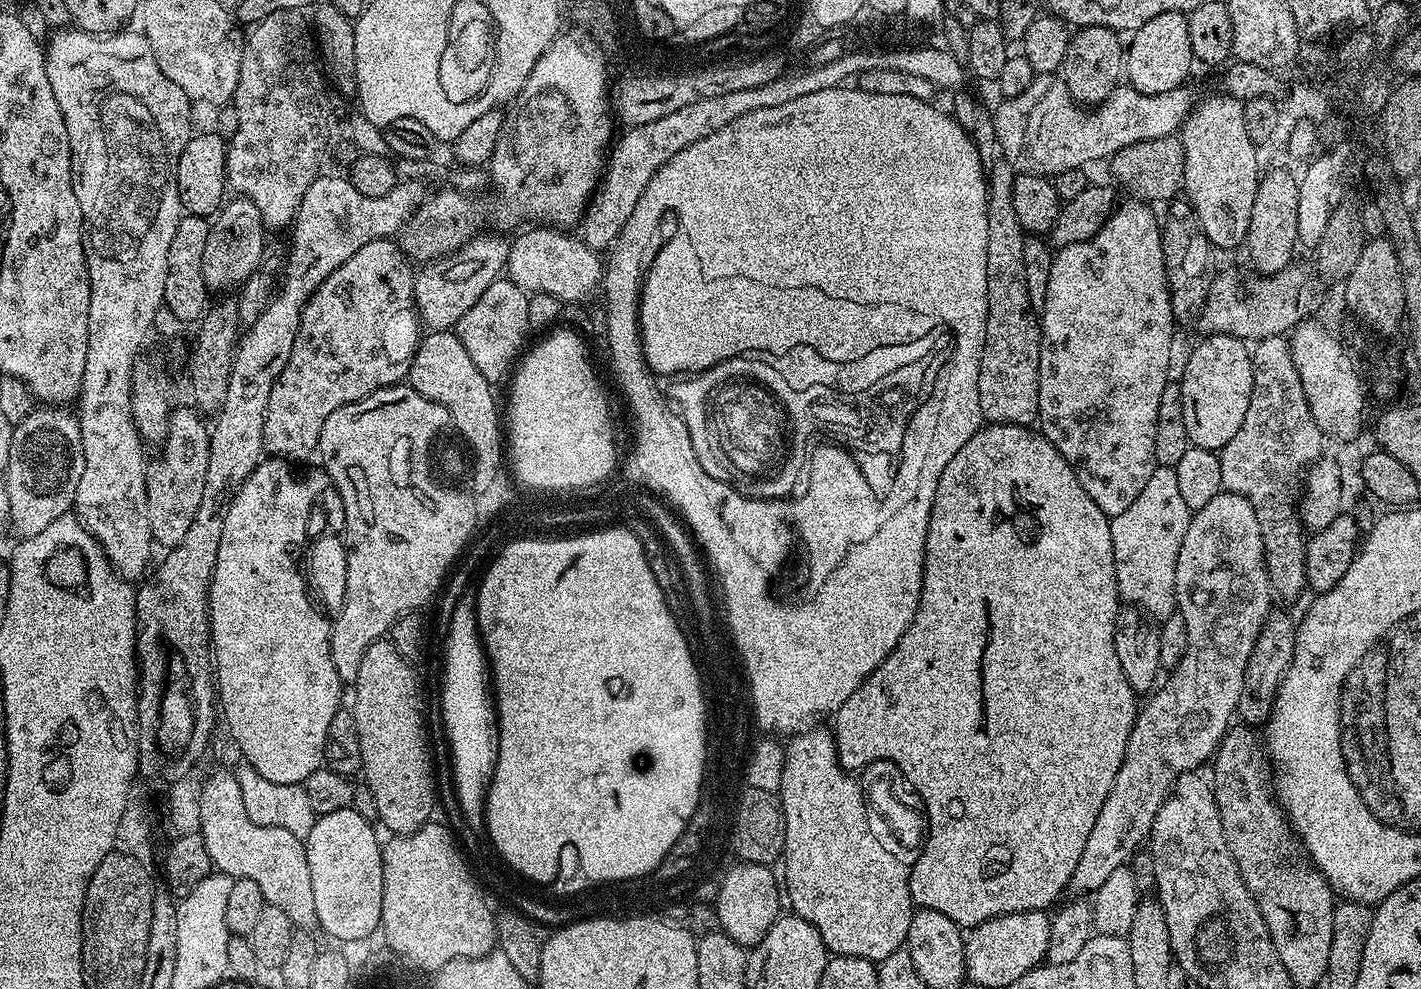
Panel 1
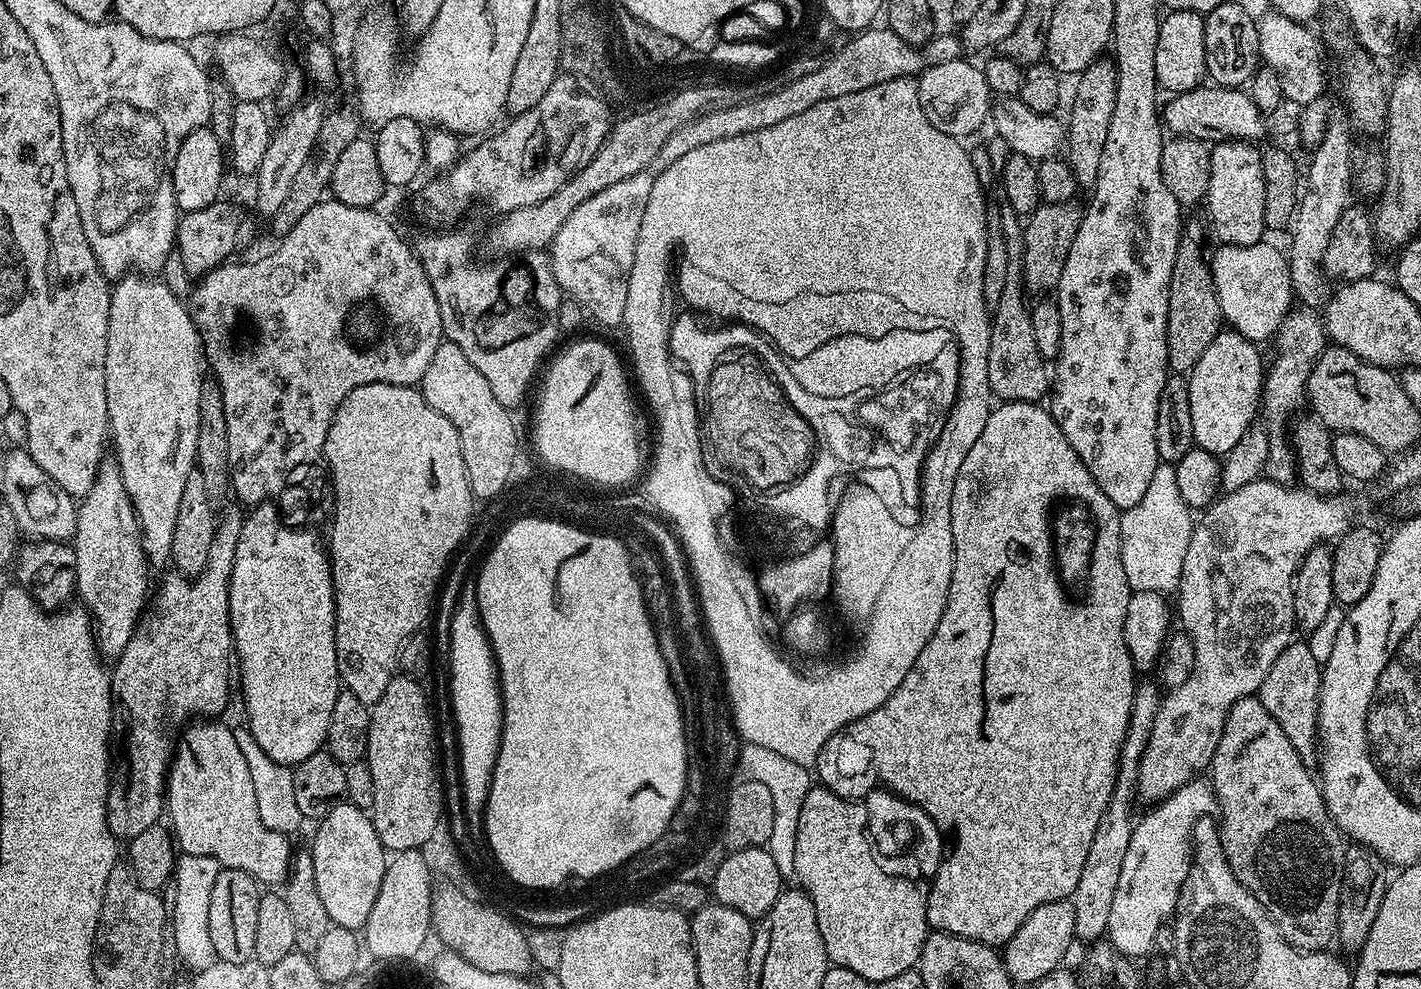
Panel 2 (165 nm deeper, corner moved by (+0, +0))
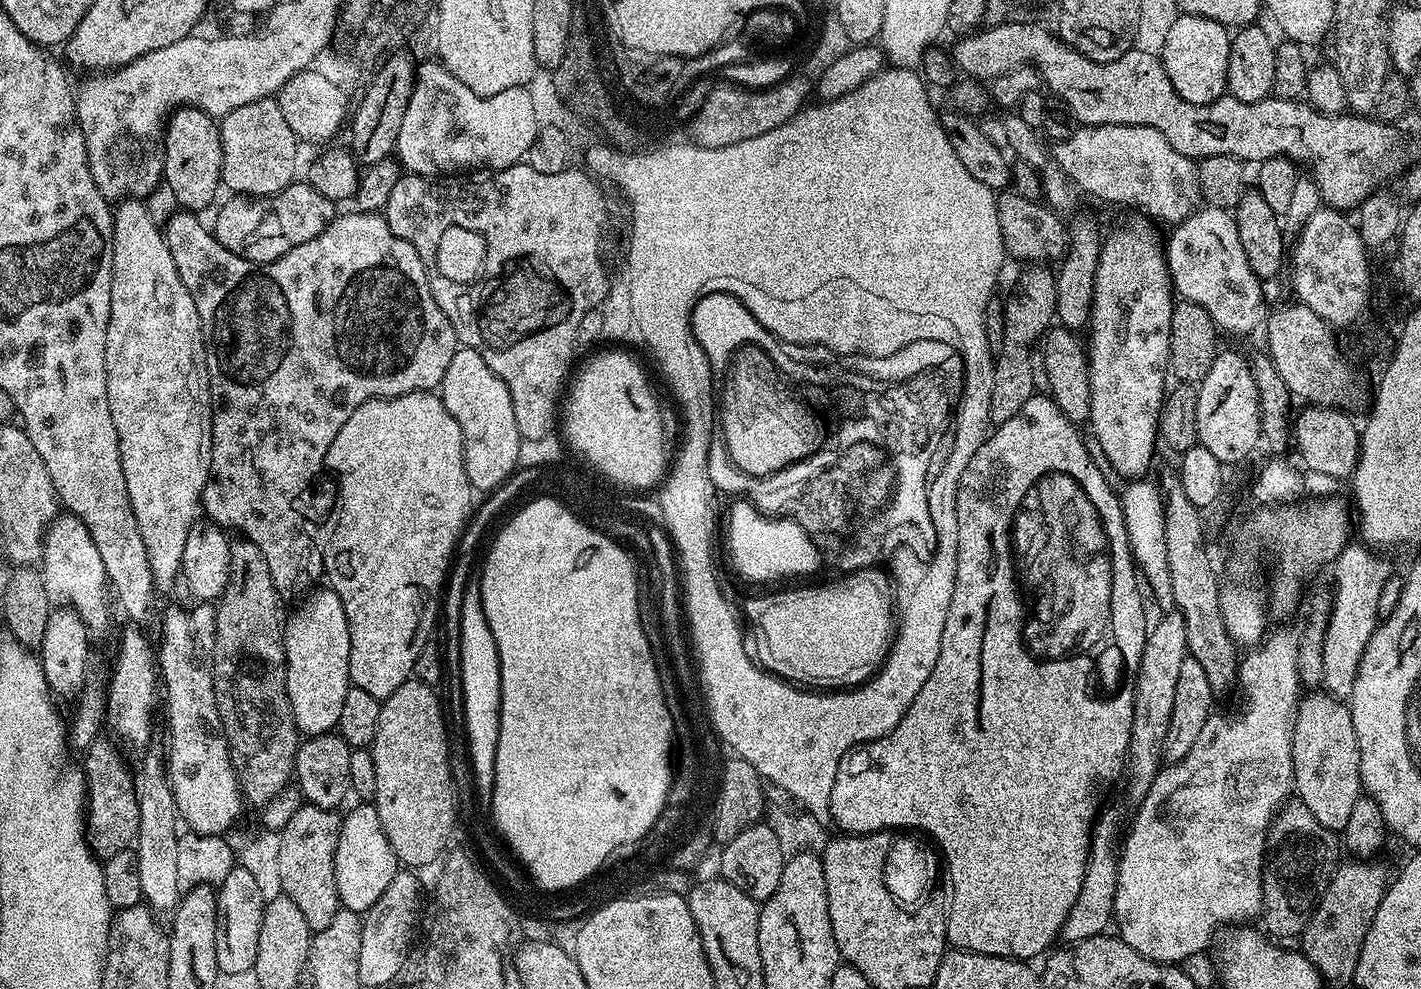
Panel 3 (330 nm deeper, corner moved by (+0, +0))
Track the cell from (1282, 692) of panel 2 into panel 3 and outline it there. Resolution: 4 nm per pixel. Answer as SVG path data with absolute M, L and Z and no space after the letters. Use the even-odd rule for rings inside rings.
M1312 690L1301 695L1292 731L1292 757L1296 775L1294 792L1299 803L1314 814L1322 826L1339 833L1350 819L1354 802L1358 802L1362 794L1360 747L1358 734L1354 734L1351 707L1324 690Z

